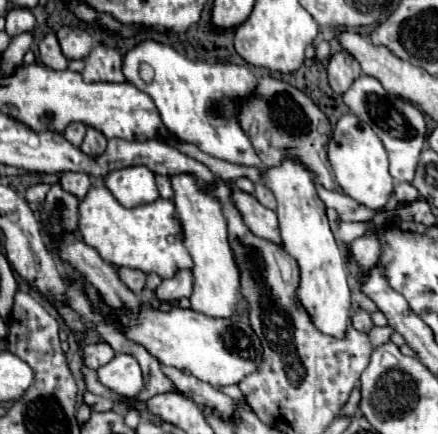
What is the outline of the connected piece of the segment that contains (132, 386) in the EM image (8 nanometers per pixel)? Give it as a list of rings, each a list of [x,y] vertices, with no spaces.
[[[117,354],[109,364],[97,370],[99,382],[111,388],[115,394],[133,398],[143,388],[143,376],[137,360],[129,354]]]

